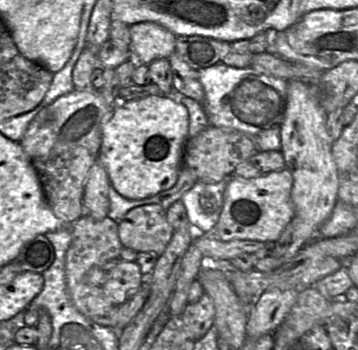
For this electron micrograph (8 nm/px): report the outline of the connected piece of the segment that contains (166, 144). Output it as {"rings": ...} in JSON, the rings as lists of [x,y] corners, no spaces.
{"rings":[[[166,96],[127,101],[104,115],[98,160],[106,169],[110,184],[121,196],[131,200],[143,199],[175,185],[182,167],[184,146],[189,138],[188,117],[188,110],[182,103]]]}

